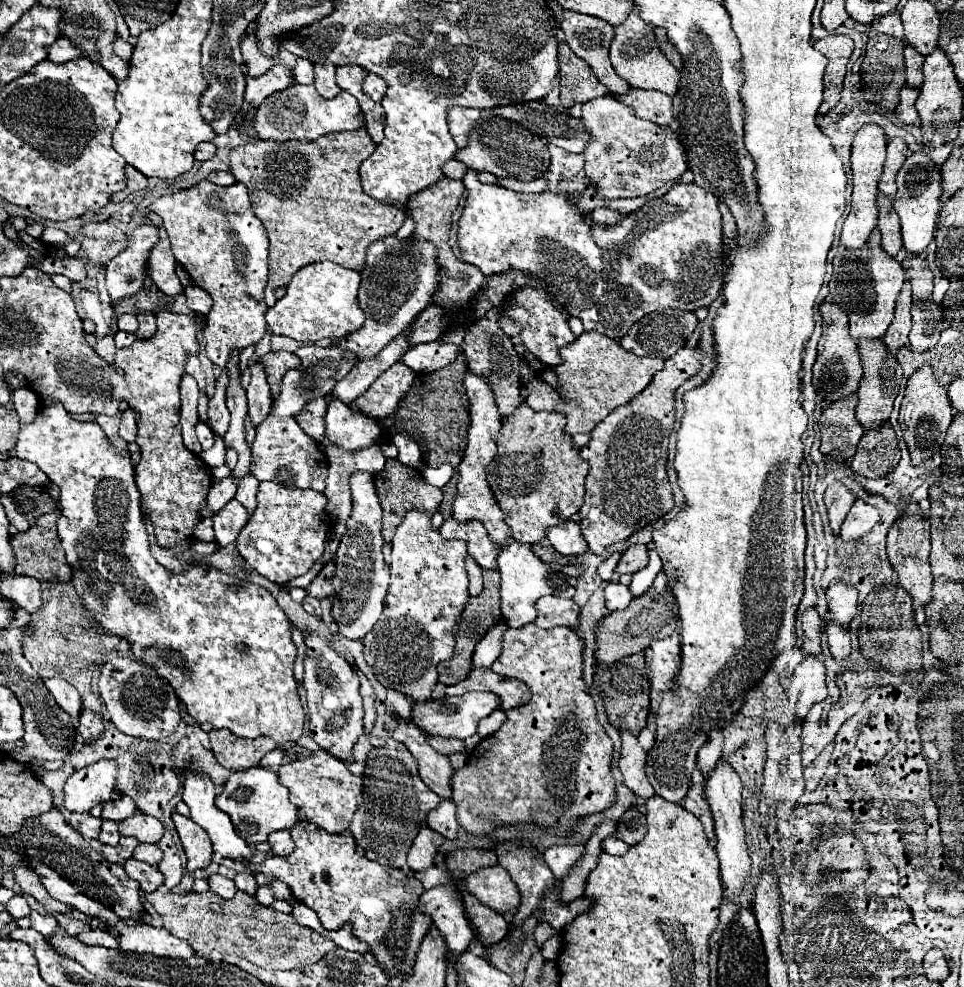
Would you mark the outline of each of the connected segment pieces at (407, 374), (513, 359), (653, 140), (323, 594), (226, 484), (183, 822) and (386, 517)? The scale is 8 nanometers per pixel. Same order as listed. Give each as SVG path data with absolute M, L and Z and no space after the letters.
M395 363L369 387L367 393L363 393L355 401L355 407L363 413L369 413L369 417L387 417L395 411L399 399L409 391L413 377L413 369L409 369L403 363Z
M483 317L481 321L477 321L473 333L469 333L469 337L465 337L465 345L461 345L465 357L467 357L467 367L471 373L475 373L477 377L483 377L487 385L491 385L493 393L495 393L495 403L499 409L501 417L511 415L521 403L521 359L511 343L511 339L503 333L503 329L499 327L497 321Z
M613 95L587 101L581 117L591 139L583 151L585 175L601 199L625 199L653 193L687 171L687 157L673 129L635 117L633 109Z
M329 561L329 563L325 565L325 569L321 569L321 573L317 575L317 581L313 581L313 585L309 585L307 595L315 597L317 601L333 597L333 587L331 587L331 577L333 577L333 573L335 573L335 565L333 565L333 561Z
M230 475L225 479L212 478L211 489L209 489L209 495L207 495L207 505L213 513L219 513L225 503L228 503L237 491L237 479Z
M173 813L173 823L183 843L183 849L187 853L187 861L189 861L187 869L189 871L205 869L211 863L211 855L213 855L213 845L205 829L201 829L201 825L179 813Z
M387 459L385 467L379 473L375 473L373 481L375 481L375 491L377 491L377 497L379 497L379 503L383 507L383 531L381 533L383 533L383 539L387 543L391 543L393 533L395 533L395 527L405 519L405 513L407 511L417 509L417 511L435 515L437 513L437 507L439 507L439 503L443 499L441 489L429 485L423 479L421 471L409 469L409 467L401 465L397 459Z

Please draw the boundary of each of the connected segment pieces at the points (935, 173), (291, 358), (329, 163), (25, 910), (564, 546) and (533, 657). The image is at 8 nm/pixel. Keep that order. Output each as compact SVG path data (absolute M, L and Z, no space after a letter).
M915 153L915 155L909 155L905 165L899 169L897 173L897 195L895 195L895 201L893 201L893 207L901 219L901 235L903 235L903 249L909 253L909 255L921 255L929 241L933 241L933 233L935 233L935 227L937 227L937 215L941 211L941 201L943 197L943 189L941 189L941 173L939 169L933 165L933 161L925 155L925 153Z
M277 351L277 353L267 353L265 357L261 357L261 363L267 367L267 381L273 391L273 397L277 397L281 377L285 375L287 369L297 367L297 357L287 351Z
M366 127L357 131L341 131L319 137L317 141L257 141L231 149L231 171L237 181L249 187L255 215L263 221L269 235L269 283L265 287L265 303L275 303L275 289L285 287L291 277L305 265L315 261L335 261L347 269L361 271L371 243L395 235L405 221L405 209L397 203L385 203L369 197L359 183L359 165L375 149Z
M15 895L5 907L7 907L7 911L11 913L13 919L21 919L21 917L27 917L31 913L31 907L27 905L23 895Z
M567 519L561 525L555 525L553 529L547 529L545 539L561 555L583 555L589 549L579 525L571 519Z
M533 623L525 625L525 627L519 627L519 629L507 629L503 633L503 651L501 655L495 659L495 663L491 665L491 671L499 673L499 675L505 675L505 677L517 677L521 681L525 681L531 689L531 703L521 707L521 709L509 709L507 711L507 721L503 723L503 727L493 733L491 737L485 737L467 757L467 763L463 769L455 771L453 777L451 777L451 787L453 787L453 801L457 801L457 821L459 825L471 833L471 835L479 835L479 833L489 833L489 827L495 825L495 823L525 823L525 821L535 821L539 825L549 825L553 827L553 833L555 835L565 835L573 823L577 819L581 819L583 815L589 815L589 813L595 813L595 811L603 811L607 809L613 799L615 799L615 781L611 777L611 771L609 771L609 763L611 763L611 753L613 753L613 743L611 739L605 735L601 723L597 721L595 717L595 705L593 705L593 699L589 697L587 693L587 687L581 679L581 669L583 669L583 661L581 661L581 651L583 651L583 641L569 629L569 627L553 627L553 629L541 629Z

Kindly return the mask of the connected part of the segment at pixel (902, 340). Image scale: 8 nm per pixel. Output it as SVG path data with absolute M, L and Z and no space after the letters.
M905 283L899 297L897 297L897 305L895 305L895 319L889 325L883 341L889 353L897 353L905 343L907 343L907 335L911 331L911 311L913 301L911 301L911 285Z

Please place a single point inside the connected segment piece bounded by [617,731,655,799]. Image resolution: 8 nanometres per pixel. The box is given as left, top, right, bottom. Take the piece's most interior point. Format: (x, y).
(631, 757)

